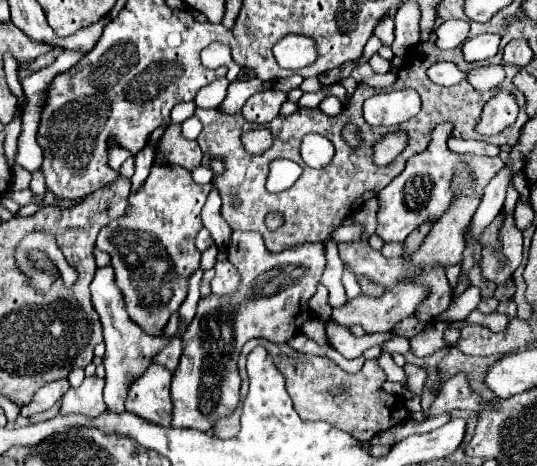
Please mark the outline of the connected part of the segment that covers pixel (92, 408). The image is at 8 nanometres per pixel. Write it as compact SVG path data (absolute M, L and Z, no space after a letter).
M98 376L86 378L80 388L70 388L68 394L62 398L60 414L68 412L82 412L86 416L102 414L106 410L102 390L104 390L104 378Z

